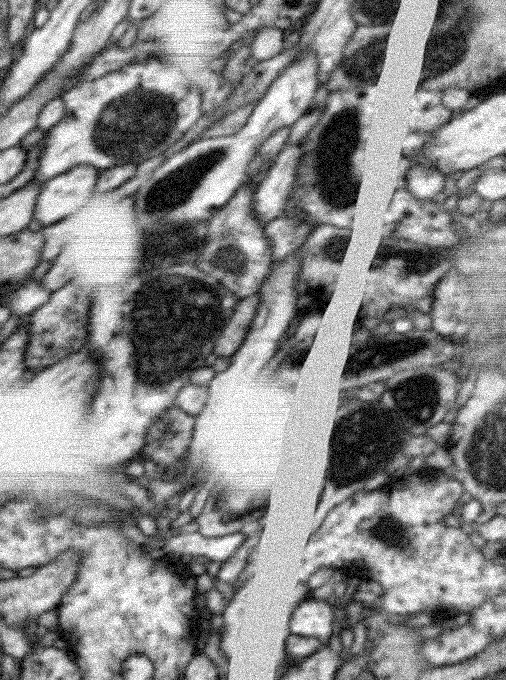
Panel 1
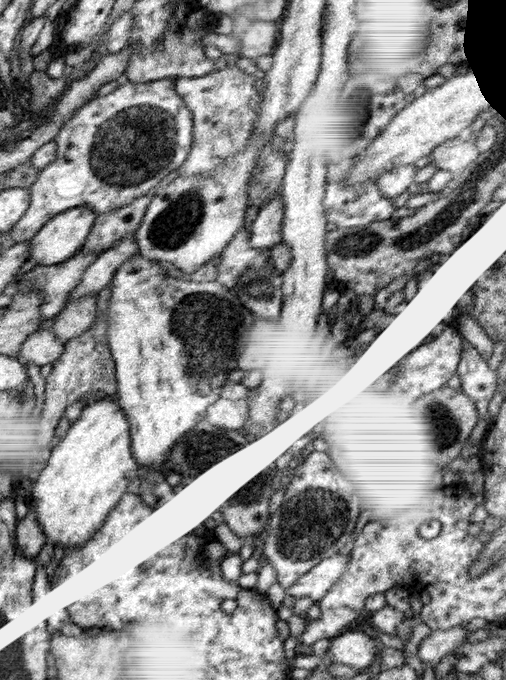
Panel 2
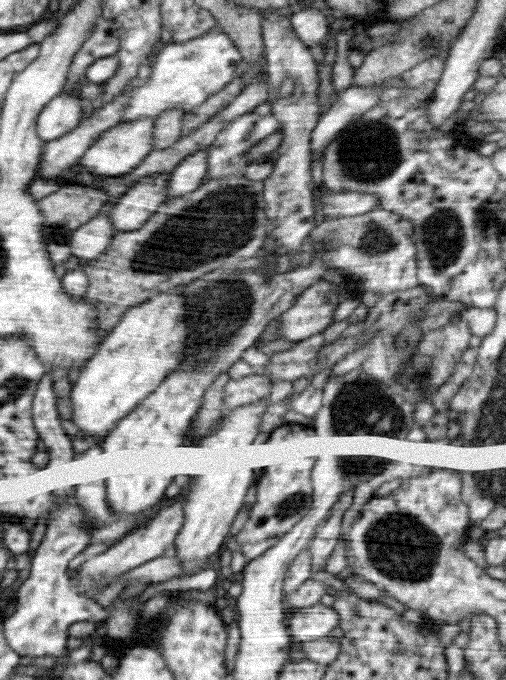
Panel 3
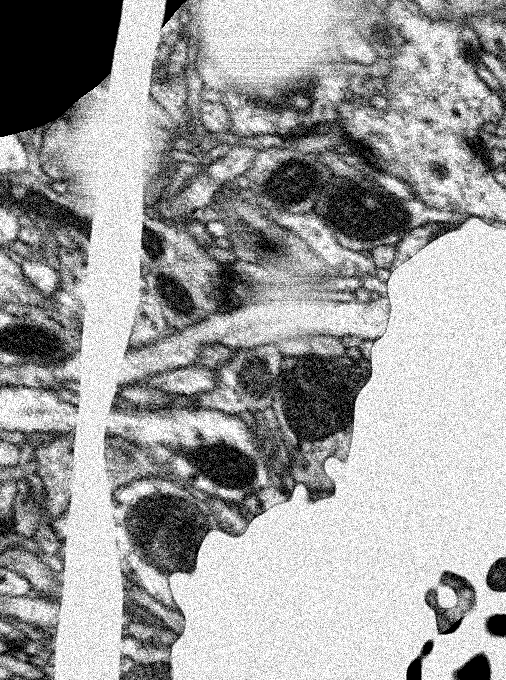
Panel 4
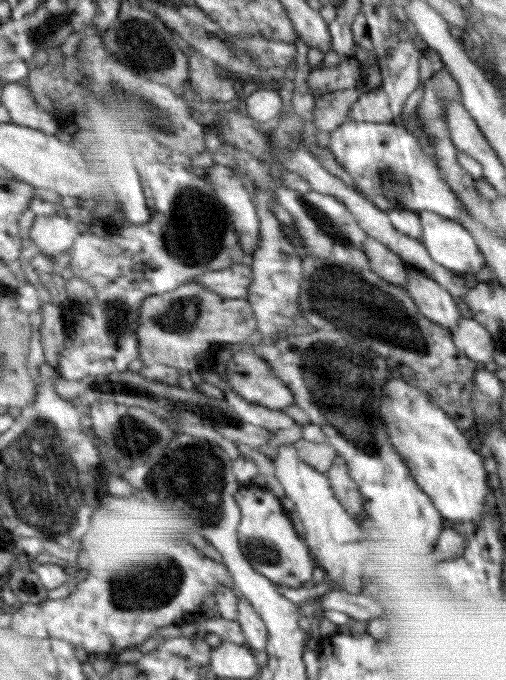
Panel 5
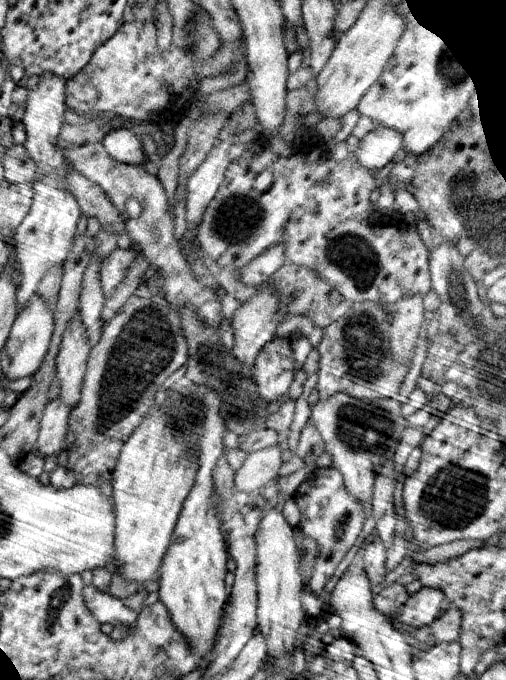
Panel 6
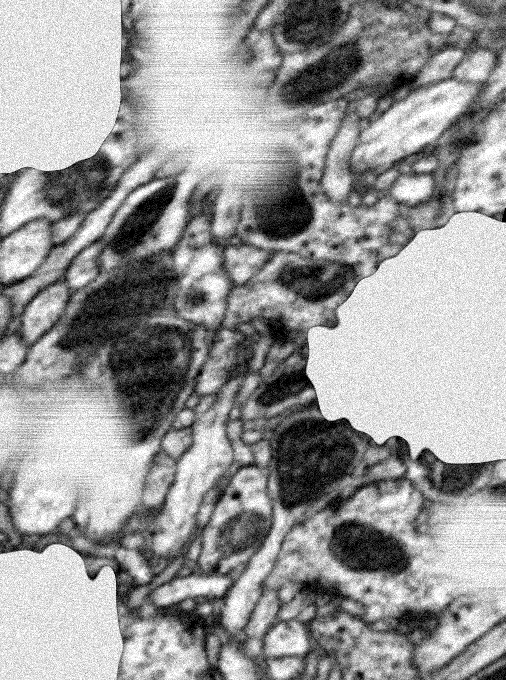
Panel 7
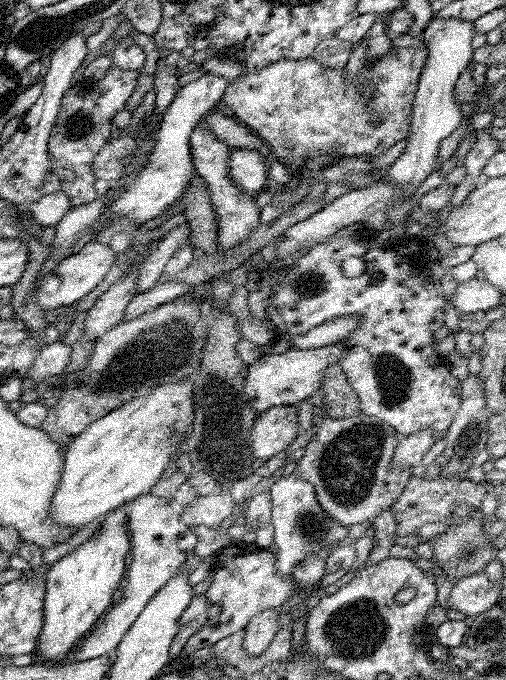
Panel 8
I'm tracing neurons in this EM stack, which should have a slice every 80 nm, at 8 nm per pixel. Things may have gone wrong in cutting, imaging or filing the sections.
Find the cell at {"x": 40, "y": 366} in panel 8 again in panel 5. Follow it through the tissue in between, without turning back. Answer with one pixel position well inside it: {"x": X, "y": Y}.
{"x": 468, "y": 335}

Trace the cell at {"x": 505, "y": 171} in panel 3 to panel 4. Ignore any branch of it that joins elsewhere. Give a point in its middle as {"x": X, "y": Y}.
{"x": 3, "y": 229}

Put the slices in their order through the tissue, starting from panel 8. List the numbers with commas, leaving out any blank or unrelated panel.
8, 6, 3, 5, 7, 1, 4, 2

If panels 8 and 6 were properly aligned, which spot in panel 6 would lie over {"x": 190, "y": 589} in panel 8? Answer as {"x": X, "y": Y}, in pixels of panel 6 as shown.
{"x": 288, "y": 542}

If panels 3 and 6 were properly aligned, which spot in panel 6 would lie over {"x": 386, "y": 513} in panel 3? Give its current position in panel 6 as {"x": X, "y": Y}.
{"x": 425, "y": 482}

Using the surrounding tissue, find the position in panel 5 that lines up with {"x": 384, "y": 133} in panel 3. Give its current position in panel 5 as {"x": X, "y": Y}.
{"x": 182, "y": 210}

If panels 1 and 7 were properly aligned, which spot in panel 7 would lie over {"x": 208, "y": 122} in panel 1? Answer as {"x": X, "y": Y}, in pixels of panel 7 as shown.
{"x": 148, "y": 166}

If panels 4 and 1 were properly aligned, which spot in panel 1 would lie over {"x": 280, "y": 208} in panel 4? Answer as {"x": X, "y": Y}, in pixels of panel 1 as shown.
{"x": 398, "y": 384}

